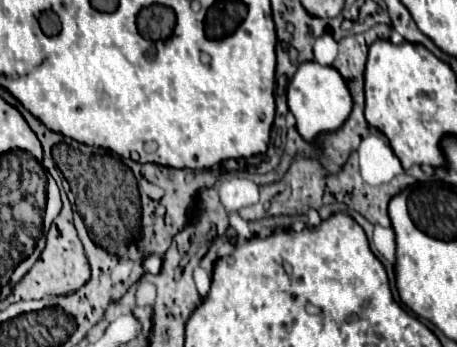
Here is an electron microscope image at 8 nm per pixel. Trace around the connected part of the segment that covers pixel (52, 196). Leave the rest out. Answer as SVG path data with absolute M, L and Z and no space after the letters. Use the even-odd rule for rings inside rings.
M47 176L47 194L46 194L46 206L43 214L43 226L42 230L45 232L45 237L50 229L53 220L61 212L62 200L60 197L60 191L55 180L50 176Z

